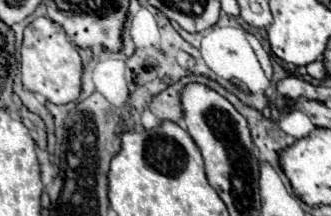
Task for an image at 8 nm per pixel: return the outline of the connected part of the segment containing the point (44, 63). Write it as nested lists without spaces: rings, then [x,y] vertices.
[[[35,18],[25,28],[25,38],[21,46],[21,82],[23,88],[41,94],[51,104],[75,102],[81,94],[81,58],[77,46],[69,40],[65,30],[49,18]]]

